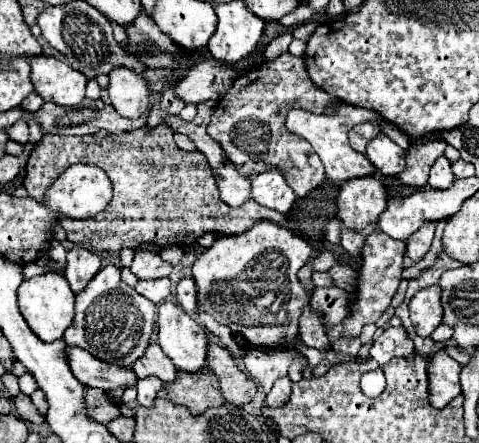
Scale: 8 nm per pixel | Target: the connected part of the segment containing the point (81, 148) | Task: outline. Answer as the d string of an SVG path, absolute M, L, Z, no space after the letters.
M159 126L151 132L139 128L123 136L55 136L45 134L33 148L27 162L27 176L23 186L29 196L41 202L41 192L47 190L59 174L71 164L95 164L103 168L113 184L113 198L95 220L59 220L67 232L67 240L97 250L139 248L143 242L157 246L189 246L201 234L241 234L249 230L257 220L269 220L275 224L285 222L285 214L267 210L253 200L247 200L241 208L231 208L219 198L219 190L213 178L211 166L201 152L185 152L177 148L173 130Z

